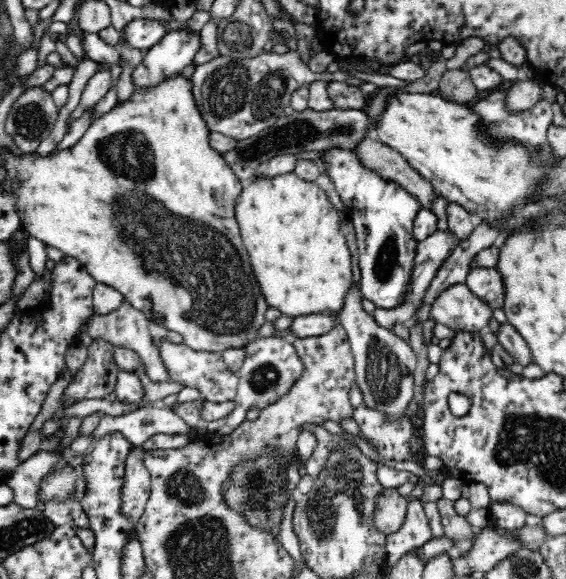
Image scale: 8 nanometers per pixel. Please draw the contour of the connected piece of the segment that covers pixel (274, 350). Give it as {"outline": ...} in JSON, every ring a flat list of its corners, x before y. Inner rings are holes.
{"outline":[[273,335,270,338,254,339,243,349,246,351,246,358,238,372,239,385,235,398,236,408,222,418,212,422,202,422,203,427,207,428,210,433,230,434,246,419,246,412,252,406,260,410,265,406,278,402,281,396,290,392,292,386,298,382,298,378,304,372,304,363,302,363,300,355,296,353,296,347,287,342,285,338]]}

